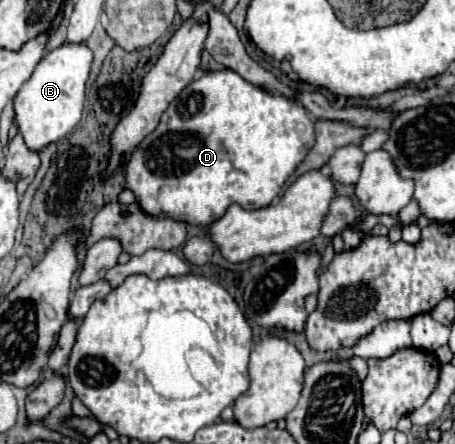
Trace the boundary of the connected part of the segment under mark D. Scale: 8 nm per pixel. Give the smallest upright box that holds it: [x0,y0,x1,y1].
[126,69,314,227]

